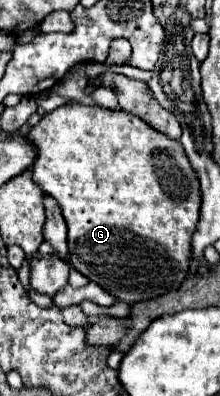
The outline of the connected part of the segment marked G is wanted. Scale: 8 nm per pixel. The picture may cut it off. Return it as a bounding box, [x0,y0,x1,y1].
[28,102,202,304]

